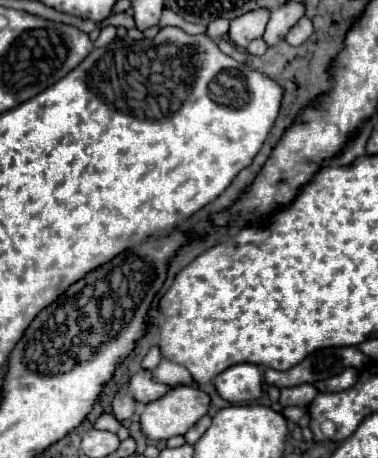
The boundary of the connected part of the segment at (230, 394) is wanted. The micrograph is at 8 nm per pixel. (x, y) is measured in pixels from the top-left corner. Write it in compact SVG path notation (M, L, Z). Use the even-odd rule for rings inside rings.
M235 364L217 374L213 378L213 384L217 394L231 404L257 400L263 394L261 372L255 364Z

